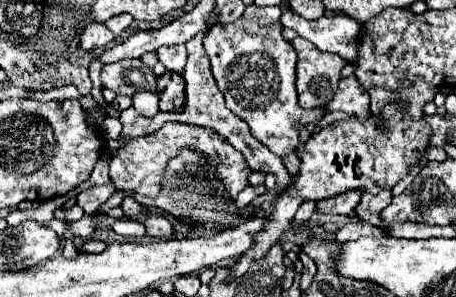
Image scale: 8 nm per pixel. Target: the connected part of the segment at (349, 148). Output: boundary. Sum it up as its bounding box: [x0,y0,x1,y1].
[231,104,431,280]

